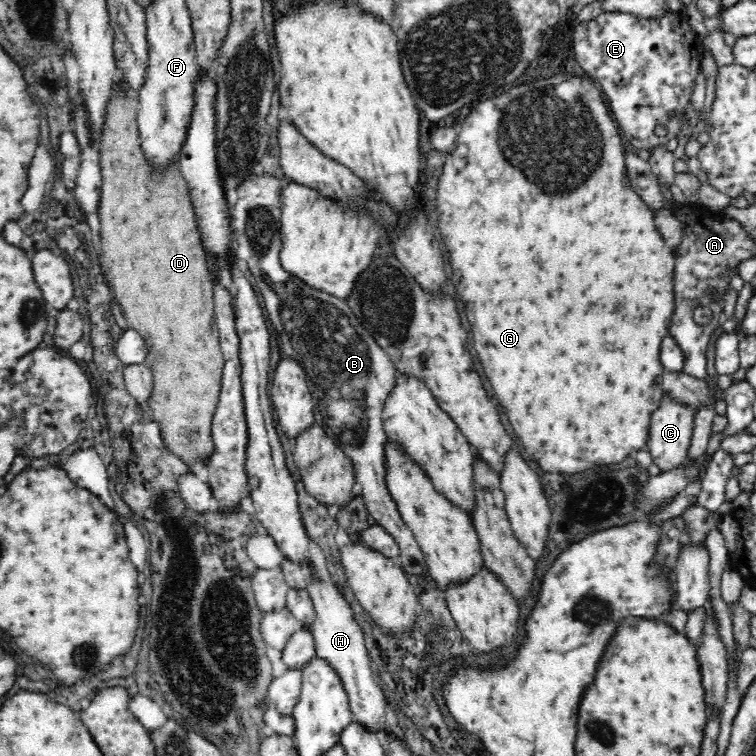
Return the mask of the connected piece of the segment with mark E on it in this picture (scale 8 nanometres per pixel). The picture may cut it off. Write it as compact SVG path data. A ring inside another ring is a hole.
M604 12L600 13L596 18L588 20L589 22L580 23L574 30L573 48L576 58L583 72L586 72L588 78L594 83L598 84L601 91L604 94L604 99L608 104L608 108L613 114L613 119L618 122L618 126L622 128L622 134L628 138L628 142L635 146L637 149L650 150L658 145L668 145L670 142L675 141L676 135L680 130L683 123L683 117L686 110L692 108L691 97L695 88L696 76L698 76L698 68L700 67L700 61L702 60L703 54L705 53L705 47L703 46L703 40L698 37L698 34L690 27L688 21L684 15L663 14L661 17L654 17L651 19L638 17L634 14L628 14L624 12ZM656 126L664 126L667 132L665 136L658 136L654 130Z

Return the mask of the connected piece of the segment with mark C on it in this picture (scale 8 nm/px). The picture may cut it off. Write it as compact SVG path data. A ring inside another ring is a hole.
M670 395L661 398L658 408L651 414L650 432L647 440L647 449L652 455L653 464L664 471L679 468L688 456L691 436L694 430L694 414L696 408L686 405Z

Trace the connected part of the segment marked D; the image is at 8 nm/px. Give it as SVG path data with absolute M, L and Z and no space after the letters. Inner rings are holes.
M115 84L114 90L112 90L112 98L106 105L106 114L104 117L104 124L99 136L99 152L101 160L101 171L102 171L102 198L100 198L100 204L98 208L99 222L100 222L100 238L101 238L101 254L100 260L102 260L102 270L106 272L110 284L114 286L114 296L118 302L122 302L122 310L124 310L124 316L128 318L128 328L134 328L138 330L138 334L146 340L148 345L148 354L145 358L145 365L150 368L153 374L153 388L150 398L148 398L148 409L150 409L150 417L152 421L160 425L160 431L162 431L162 440L167 450L170 450L172 454L178 456L188 467L190 473L192 468L197 463L206 465L210 462L212 454L214 454L214 440L211 437L211 424L218 404L219 394L221 391L221 378L223 374L224 359L220 346L219 330L214 318L214 291L212 286L212 278L210 276L210 270L206 265L206 254L203 246L201 245L200 234L197 229L197 219L191 205L191 200L187 191L186 181L181 175L179 165L176 163L170 163L167 169L161 174L156 175L152 171L152 165L146 162L146 155L144 155L144 149L140 144L140 137L137 127L137 112L139 108L138 98L136 93L132 90L124 91L124 88L120 84Z

